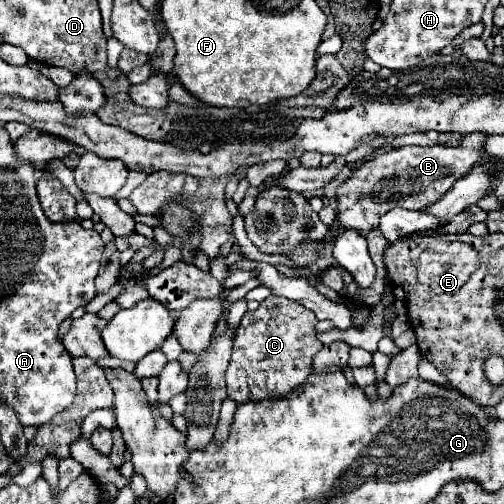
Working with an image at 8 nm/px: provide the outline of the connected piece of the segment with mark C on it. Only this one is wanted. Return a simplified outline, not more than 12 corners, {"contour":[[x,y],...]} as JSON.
{"contour":[[308,308],[246,312],[226,370],[238,404],[284,396],[322,350]]}

